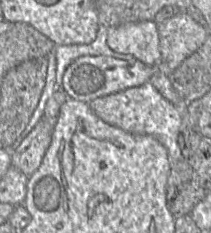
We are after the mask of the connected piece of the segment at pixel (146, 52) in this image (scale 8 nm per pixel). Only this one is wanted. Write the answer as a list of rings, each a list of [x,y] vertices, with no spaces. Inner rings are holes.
[[[154,21],[109,27],[107,44],[113,51],[132,55],[148,66],[162,63],[158,26]]]

